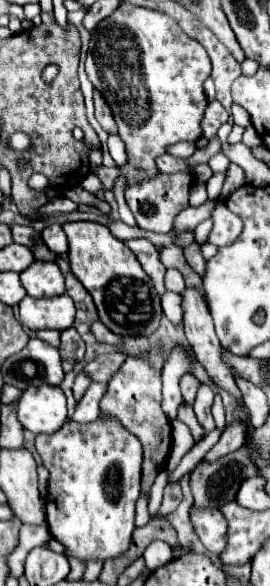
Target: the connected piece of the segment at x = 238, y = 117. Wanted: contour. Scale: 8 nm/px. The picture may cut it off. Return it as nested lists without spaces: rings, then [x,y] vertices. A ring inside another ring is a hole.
[[[235,103],[232,104],[231,116],[233,118],[233,122],[237,125],[240,125],[244,128],[251,125],[251,118],[249,113],[238,104],[235,104]]]

